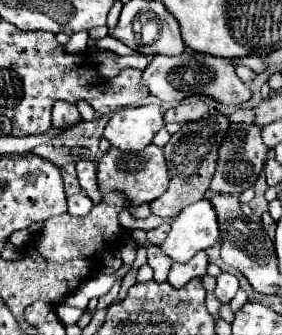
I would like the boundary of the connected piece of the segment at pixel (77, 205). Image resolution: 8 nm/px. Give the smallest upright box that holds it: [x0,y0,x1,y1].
[68,193,92,215]

